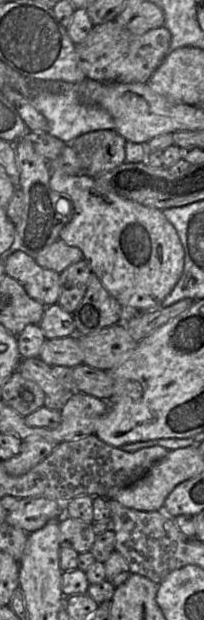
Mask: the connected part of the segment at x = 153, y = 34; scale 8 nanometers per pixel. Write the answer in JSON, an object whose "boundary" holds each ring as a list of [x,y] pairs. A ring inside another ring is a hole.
{"boundary":[[[110,21],[94,25],[87,37],[75,45],[75,52],[86,80],[103,83],[145,83],[168,53],[171,35],[164,27],[133,36]]]}

